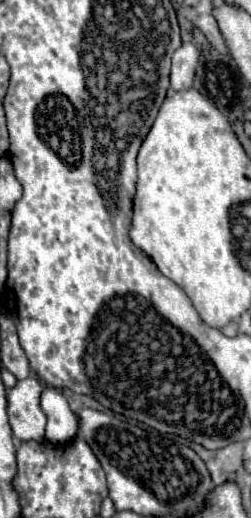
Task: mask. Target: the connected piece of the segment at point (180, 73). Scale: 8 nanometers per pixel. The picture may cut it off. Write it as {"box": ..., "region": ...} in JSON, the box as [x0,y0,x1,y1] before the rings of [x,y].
{"box":[171,44,199,90],"region":[[[183,44],[173,54],[173,66],[171,66],[171,88],[173,90],[189,90],[193,86],[195,68],[197,68],[199,52],[193,44]]]}

